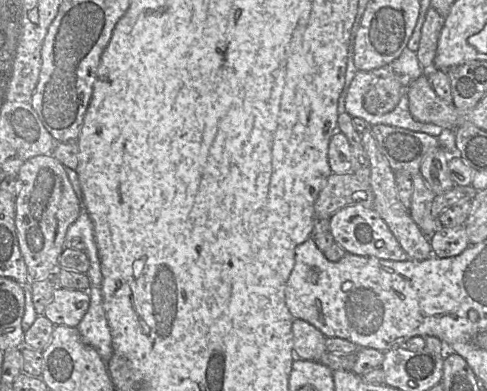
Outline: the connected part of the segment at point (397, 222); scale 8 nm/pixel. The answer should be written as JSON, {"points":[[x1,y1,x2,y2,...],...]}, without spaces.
{"points":[[366,131,362,136,362,144,367,153,370,163,370,186,374,194,373,208,386,222,389,229,408,255,408,259,422,261,432,255,429,237,419,228,406,208,399,199,395,181,395,172,390,167,387,159,378,148,377,142,371,132]]}

